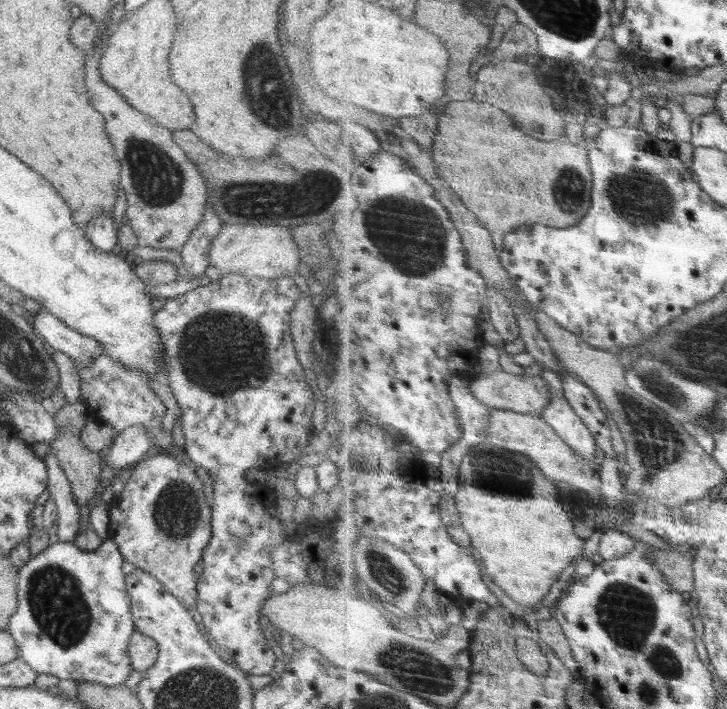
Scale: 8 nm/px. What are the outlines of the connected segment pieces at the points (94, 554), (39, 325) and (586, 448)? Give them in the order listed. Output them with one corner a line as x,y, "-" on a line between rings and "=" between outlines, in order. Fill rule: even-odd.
110,539
94,551
84,551
73,543
59,541
31,557
27,565
18,569
18,608
10,617
7,630
16,642
17,659
37,673
51,674
60,680
97,682
109,687
124,684
133,669
128,643
137,628
126,591
126,575
122,573
123,562
123,555
=
41,310
38,314
33,315
35,318
33,327
39,333
39,336
46,341
46,344
55,351
60,350
60,352
64,352
69,357
72,356
84,368
96,356
103,354
102,343
98,343
90,336
72,330
62,320
59,320
46,310
=
544,369
542,376
550,384
552,395
554,395
542,417
556,429
556,432
565,441
568,441
568,444
578,451
578,455
582,455
586,459
594,459
596,448
599,447
595,432
592,432
590,426
570,404
566,390
564,390
562,376
550,369

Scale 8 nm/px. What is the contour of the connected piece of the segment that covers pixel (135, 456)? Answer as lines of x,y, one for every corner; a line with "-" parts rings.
134,425
124,428
116,434
112,444
105,452
104,462
110,468
127,468
142,461
144,454
154,445
148,432
142,426

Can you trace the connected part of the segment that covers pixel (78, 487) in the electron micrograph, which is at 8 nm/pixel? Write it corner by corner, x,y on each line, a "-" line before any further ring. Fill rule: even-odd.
82,396
75,403
67,401
66,405
60,408
54,415
54,421
58,423
60,432
58,432
58,438
49,443
50,449
48,451
48,453
50,451
56,453
58,463
60,463
60,467
64,469
64,473
68,477
75,502
82,507
88,507
88,502
100,492
99,477
102,472
102,469
100,469
102,454
90,452
80,440
82,427
84,427
84,423
86,423
89,417
88,407
86,407
86,401

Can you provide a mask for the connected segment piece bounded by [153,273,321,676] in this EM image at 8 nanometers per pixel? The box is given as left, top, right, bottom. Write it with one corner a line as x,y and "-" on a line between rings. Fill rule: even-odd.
226,273
221,279
217,281
205,281
198,285
198,287
188,290
180,296
174,296
174,298
166,299
165,306
162,306
158,312
153,314
154,325
158,336
160,336
160,342
162,342
162,367
160,367
159,375
163,382
167,383
173,395
177,400
178,406
181,408
180,420
182,423
182,432
185,438
185,452
189,456
190,460
204,468
215,484
214,495
212,496
211,506
211,534
212,539
208,542
208,545
204,548
201,563
203,565
202,572
196,574
196,606
195,608
202,616
202,622
206,627
206,631
212,640
216,642
217,649
221,652
228,654
228,658
232,658
242,671
246,674
254,674
256,676
264,676
274,669
277,658
274,654
274,650
268,643
268,640
264,637
264,631
260,626
260,610
264,606
264,601
268,596
273,593
270,589
272,581
277,578
276,571
274,571
273,561
271,560
271,553
273,549
281,546
288,538
285,534
285,530
282,530
282,518
281,512
276,507
278,500
272,490
262,482
257,482
255,479
246,477
246,470
250,468
258,468
262,466
264,462
270,462
274,466
279,466
283,463
303,460
303,449
308,446
308,439
310,438
311,427
317,423
318,410
321,407
316,393
312,385
308,382
309,374
304,370
304,367
300,364
298,357
296,356
296,349
292,342
291,335
291,311
296,307
296,299
300,299
300,295
303,291
301,282
290,278
280,277
275,279
263,279
253,277
250,275
239,275
236,273

